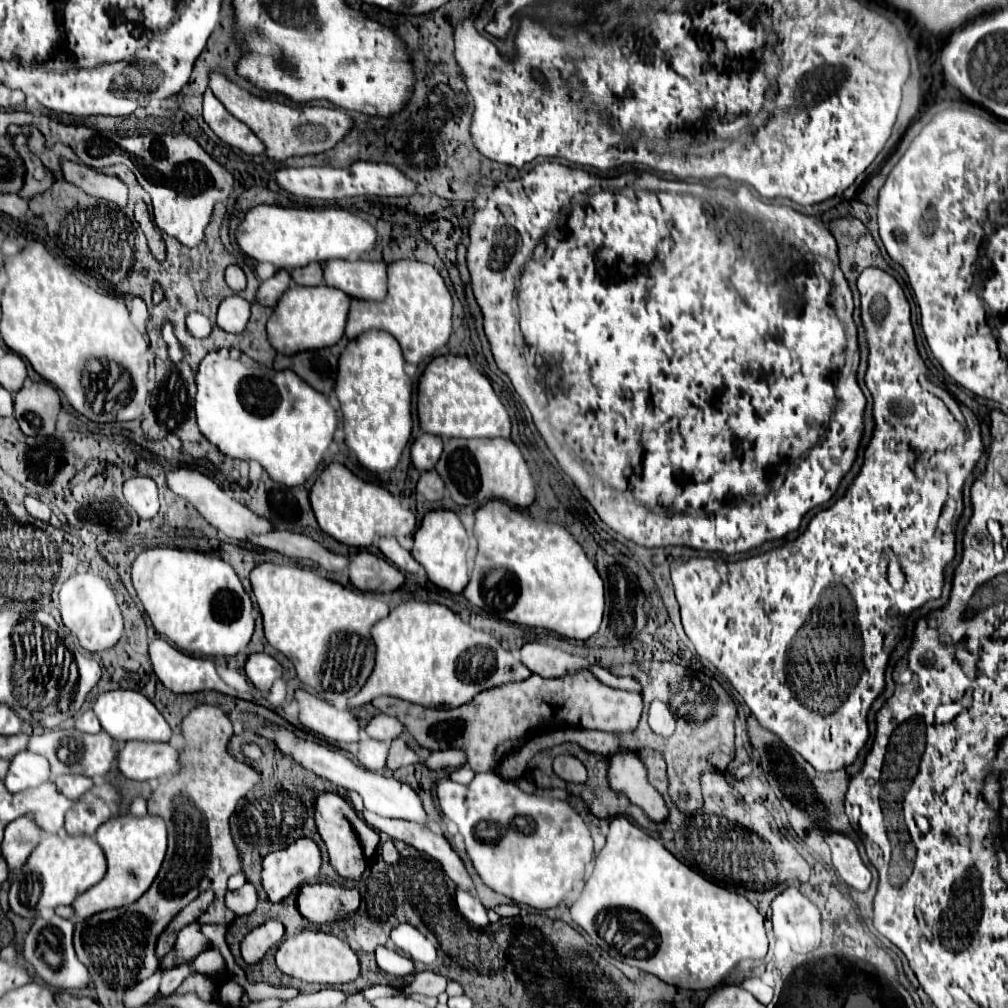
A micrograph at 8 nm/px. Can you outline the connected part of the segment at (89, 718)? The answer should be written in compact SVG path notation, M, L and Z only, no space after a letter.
M93 710L83 712L83 714L75 720L75 728L81 730L81 732L87 732L87 734L97 734L97 732L101 732L101 724L99 724L97 716L93 714Z

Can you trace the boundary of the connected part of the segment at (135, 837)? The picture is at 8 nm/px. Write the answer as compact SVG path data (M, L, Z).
M129 812L115 814L99 826L95 840L107 858L107 874L99 884L75 898L73 910L77 918L87 918L109 908L127 906L145 894L145 890L155 880L167 852L167 826L161 816L133 816Z

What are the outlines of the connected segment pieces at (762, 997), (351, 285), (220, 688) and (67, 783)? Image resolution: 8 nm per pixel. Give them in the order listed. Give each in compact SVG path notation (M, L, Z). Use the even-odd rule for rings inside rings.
M745 978L741 984L745 990L749 990L761 1004L769 1004L773 998L773 988L763 984L759 978Z
M331 260L323 266L325 284L359 300L387 298L387 264L365 260Z
M155 638L149 644L149 656L151 656L151 664L155 668L157 678L163 682L165 688L169 688L175 694L191 694L191 692L201 692L201 690L217 690L221 694L229 694L229 696L237 696L237 690L229 688L221 676L215 670L215 664L207 658L193 658L183 654L181 650L173 648L169 642L165 642L163 638Z
M59 776L55 784L59 792L71 800L81 800L93 788L93 780L87 776Z

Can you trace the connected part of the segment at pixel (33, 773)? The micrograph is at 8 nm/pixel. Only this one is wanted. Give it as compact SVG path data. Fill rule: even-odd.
M19 752L7 770L5 786L9 792L19 792L25 788L33 788L49 780L47 760L33 752Z

